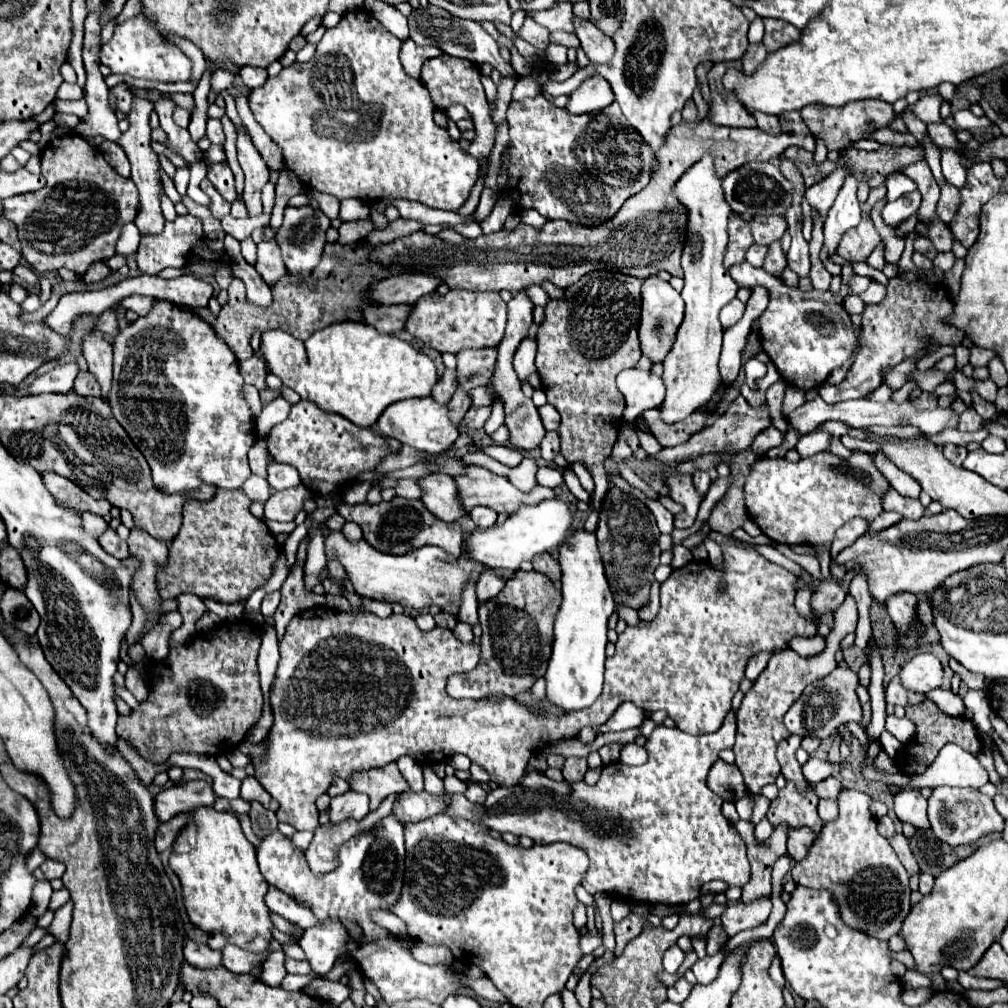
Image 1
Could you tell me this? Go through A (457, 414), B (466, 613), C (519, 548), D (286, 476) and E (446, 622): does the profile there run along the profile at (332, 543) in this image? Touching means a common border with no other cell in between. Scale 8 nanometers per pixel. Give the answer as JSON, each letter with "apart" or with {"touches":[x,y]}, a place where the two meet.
{"A":"apart","B":{"touches":[461,593]},"C":{"touches":[474,560]},"D":"apart","E":{"touches":[449,613]}}

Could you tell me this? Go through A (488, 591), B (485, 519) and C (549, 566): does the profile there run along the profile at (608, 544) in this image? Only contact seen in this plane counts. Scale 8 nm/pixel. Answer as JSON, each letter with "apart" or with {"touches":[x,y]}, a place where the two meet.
{"A":"apart","B":"apart","C":"apart"}

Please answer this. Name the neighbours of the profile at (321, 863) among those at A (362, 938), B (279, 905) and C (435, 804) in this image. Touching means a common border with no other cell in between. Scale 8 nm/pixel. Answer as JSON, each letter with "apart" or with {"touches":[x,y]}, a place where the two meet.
{"A":{"touches":[339,849]},"B":"apart","C":{"touches":[393,803]}}

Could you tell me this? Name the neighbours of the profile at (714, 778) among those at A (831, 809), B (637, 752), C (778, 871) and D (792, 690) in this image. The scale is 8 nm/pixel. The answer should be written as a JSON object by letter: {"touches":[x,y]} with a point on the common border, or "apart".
{"A":"apart","B":"apart","C":"apart","D":{"touches":[742,777]}}

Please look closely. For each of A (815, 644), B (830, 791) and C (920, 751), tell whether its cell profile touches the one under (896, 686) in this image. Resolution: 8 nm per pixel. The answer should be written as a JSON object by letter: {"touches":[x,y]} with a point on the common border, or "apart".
{"A":"apart","B":"apart","C":{"touches":[917,703]}}

